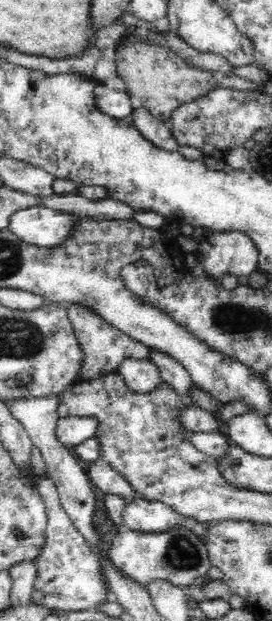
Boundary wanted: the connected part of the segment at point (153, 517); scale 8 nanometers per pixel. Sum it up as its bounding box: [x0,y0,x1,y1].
[122,497,210,544]

